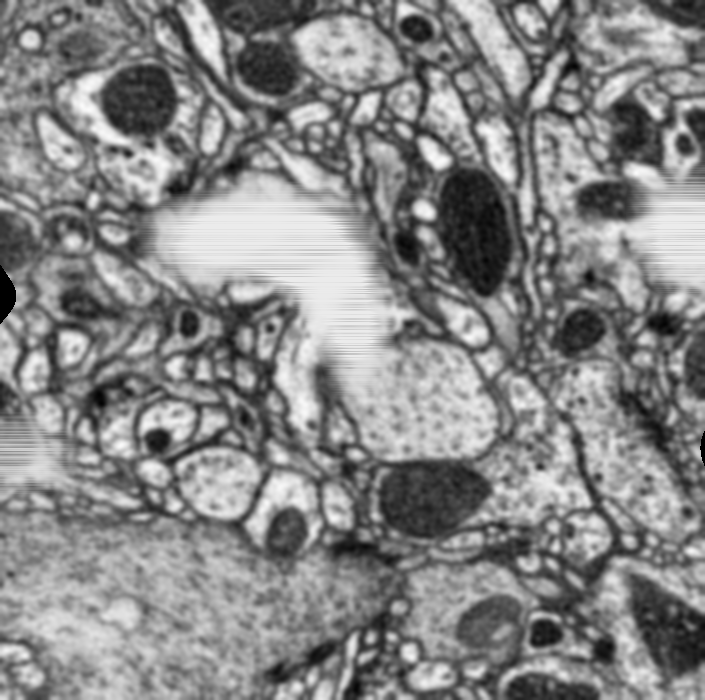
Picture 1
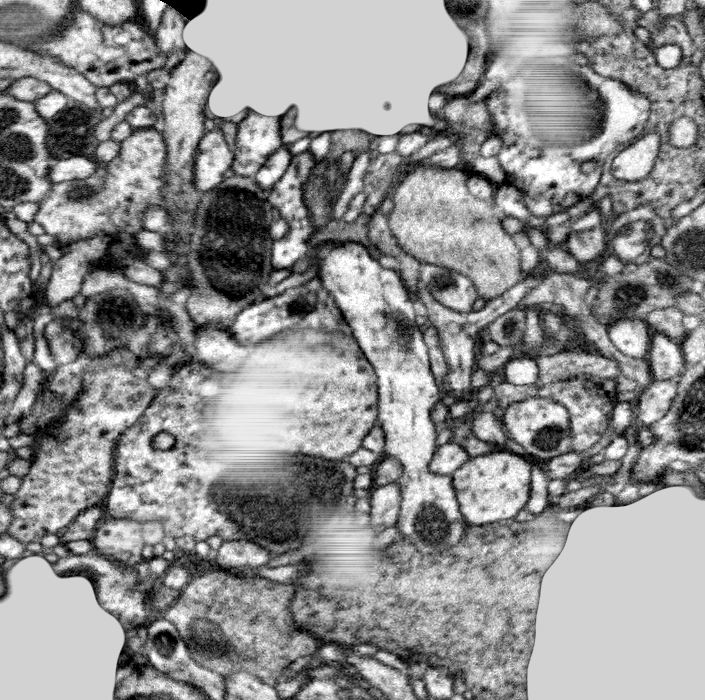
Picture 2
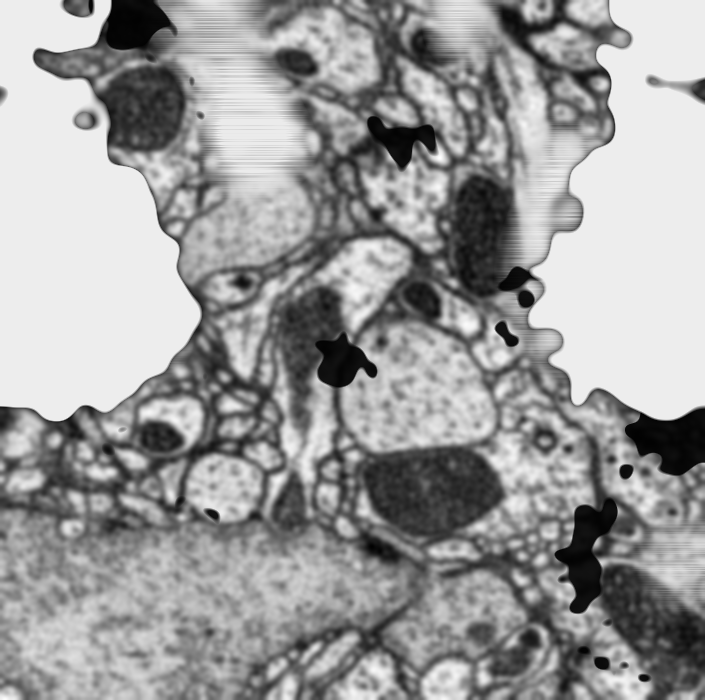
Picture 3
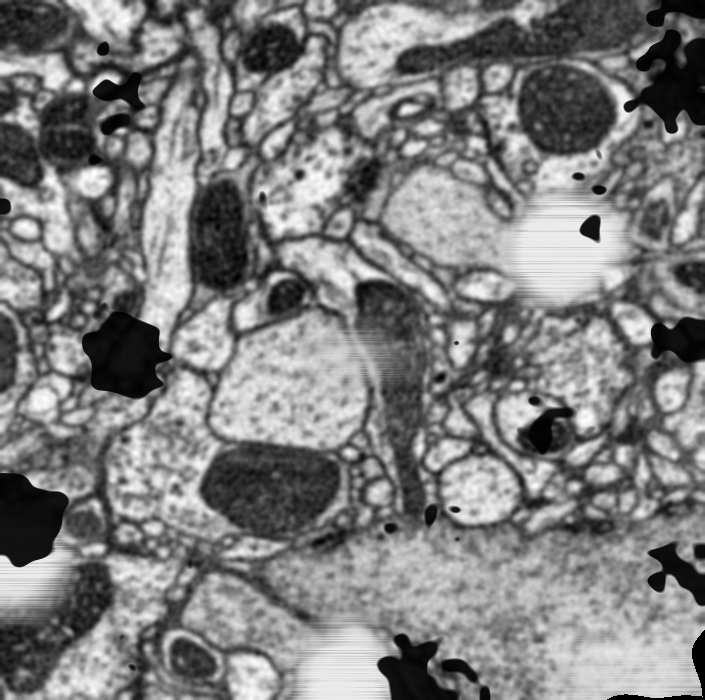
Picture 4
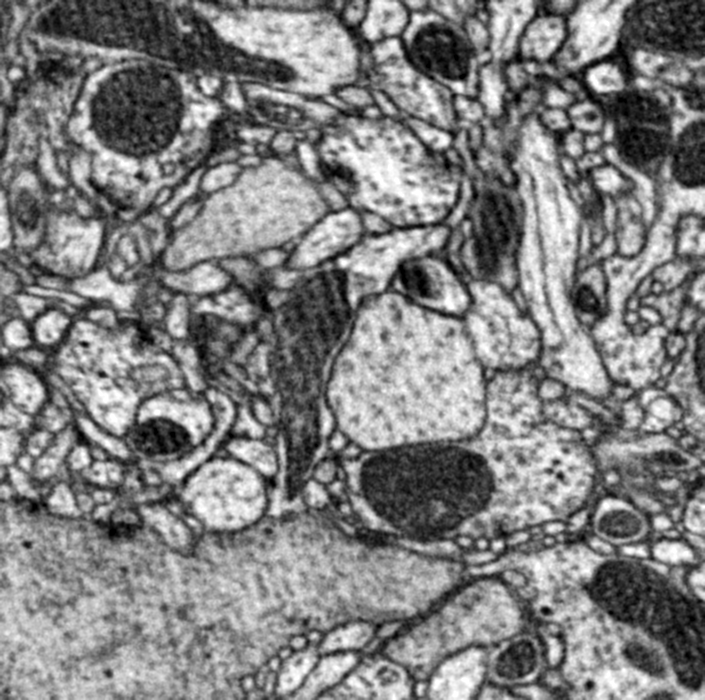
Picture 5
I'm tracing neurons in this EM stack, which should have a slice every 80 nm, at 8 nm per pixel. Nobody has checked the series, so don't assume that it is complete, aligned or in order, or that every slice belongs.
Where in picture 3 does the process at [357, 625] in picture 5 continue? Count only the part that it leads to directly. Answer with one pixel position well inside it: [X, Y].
[331, 658]

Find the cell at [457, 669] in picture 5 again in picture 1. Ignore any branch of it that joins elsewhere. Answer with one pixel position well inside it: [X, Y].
[426, 677]

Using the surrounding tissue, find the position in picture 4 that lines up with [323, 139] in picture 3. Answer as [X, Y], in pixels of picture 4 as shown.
[381, 139]

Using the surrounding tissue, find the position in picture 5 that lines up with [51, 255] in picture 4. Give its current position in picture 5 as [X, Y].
[668, 263]

